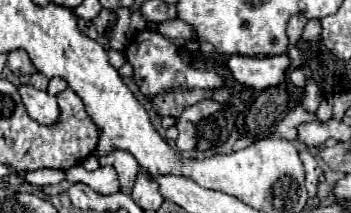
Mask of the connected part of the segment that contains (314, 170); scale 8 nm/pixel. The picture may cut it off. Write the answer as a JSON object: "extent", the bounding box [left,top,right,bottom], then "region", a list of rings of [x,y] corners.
{"extent":[300,149,322,197],"region":[[[302,149],[300,151],[300,161],[304,165],[304,177],[306,177],[306,189],[308,189],[308,197],[316,197],[316,187],[318,187],[318,177],[322,175],[322,169],[316,161],[316,157],[308,151]]]}

